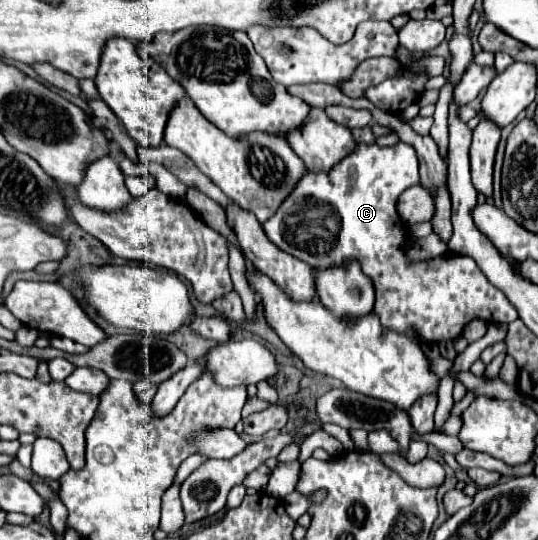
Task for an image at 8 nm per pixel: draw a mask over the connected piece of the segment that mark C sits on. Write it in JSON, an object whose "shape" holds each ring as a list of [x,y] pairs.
{"shape":[[[397,142],[389,148],[379,148],[377,144],[357,144],[355,152],[339,162],[331,172],[307,172],[299,180],[295,192],[281,204],[279,212],[263,224],[267,238],[283,252],[307,262],[311,268],[337,268],[345,262],[359,262],[365,276],[371,278],[375,286],[375,308],[373,312],[381,320],[383,332],[415,332],[421,342],[439,344],[443,340],[455,340],[467,322],[473,318],[513,322],[517,320],[515,306],[507,296],[487,282],[479,272],[475,260],[469,256],[437,256],[431,260],[409,262],[405,254],[407,228],[397,214],[397,198],[409,186],[419,184],[419,162],[415,150],[409,144]]]}

